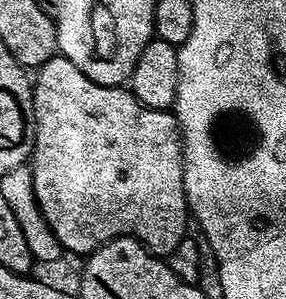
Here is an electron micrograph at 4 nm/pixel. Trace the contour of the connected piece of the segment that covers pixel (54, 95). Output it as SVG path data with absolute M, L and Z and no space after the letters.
M59 53L46 60L35 72L32 84L32 124L40 123L40 155L30 156L30 170L32 173L33 193L40 191L36 198L37 205L44 205L40 208L48 223L49 229L54 230L57 241L65 252L77 251L81 257L87 256L96 250L97 247L108 242L109 239L121 237L135 237L157 257L168 257L177 245L184 239L189 230L188 219L190 220L190 208L188 197L184 194L184 148L180 134L180 124L177 123L175 114L171 110L159 111L153 107L146 107L143 103L136 102L135 95L127 86L107 87L98 85L74 65L74 61L66 60L66 56Z

